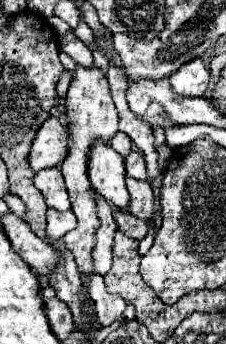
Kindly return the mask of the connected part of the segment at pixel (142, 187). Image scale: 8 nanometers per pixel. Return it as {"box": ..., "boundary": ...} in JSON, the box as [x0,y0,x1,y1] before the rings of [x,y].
{"box":[126,177,154,219],"boundary":[[[126,177],[126,187],[130,193],[128,211],[140,219],[152,219],[154,213],[154,195],[148,181],[138,181],[134,177]]]}

